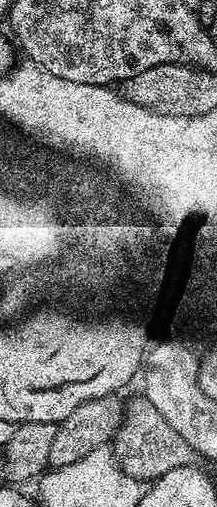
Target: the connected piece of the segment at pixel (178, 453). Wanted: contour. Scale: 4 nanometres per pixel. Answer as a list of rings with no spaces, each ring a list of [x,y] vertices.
[[[137,395],[127,402],[124,410],[124,421],[120,425],[110,448],[116,455],[116,461],[126,475],[130,475],[141,483],[151,483],[157,477],[166,475],[166,471],[174,471],[183,465],[191,465],[194,461],[192,448],[162,419],[158,407],[148,402],[147,397]]]

